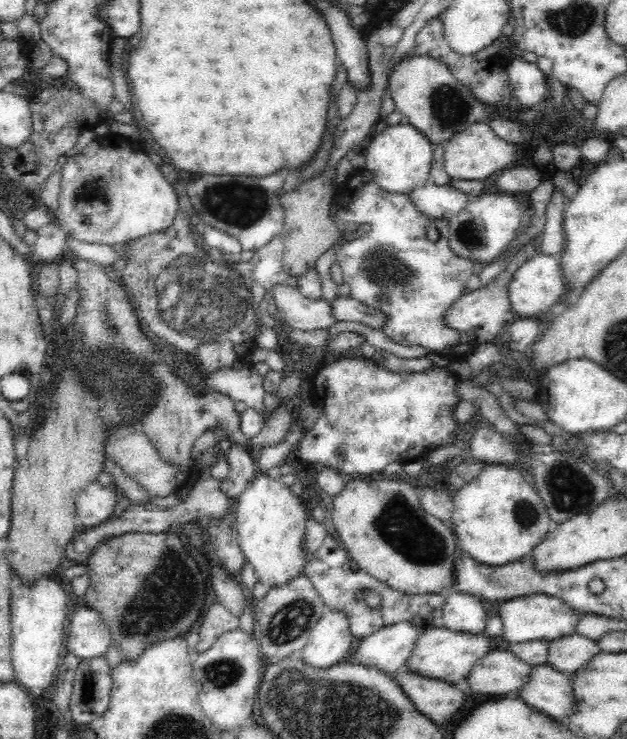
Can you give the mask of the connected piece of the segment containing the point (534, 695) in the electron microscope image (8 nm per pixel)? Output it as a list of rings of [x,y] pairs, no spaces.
[[[548,663],[531,668],[519,697],[528,705],[561,723],[573,709],[573,688],[570,676]]]

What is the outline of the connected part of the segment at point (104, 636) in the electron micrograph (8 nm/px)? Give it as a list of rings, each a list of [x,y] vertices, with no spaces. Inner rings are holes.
[[[79,601],[79,606],[68,621],[67,650],[82,660],[104,656],[112,644],[110,629],[100,613],[86,607]]]

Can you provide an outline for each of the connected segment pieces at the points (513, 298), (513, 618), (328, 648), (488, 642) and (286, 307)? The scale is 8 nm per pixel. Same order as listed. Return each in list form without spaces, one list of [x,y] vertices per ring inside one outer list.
[[[544,253],[534,254],[530,260],[526,260],[512,276],[508,284],[508,297],[512,310],[518,317],[535,317],[542,319],[557,308],[559,303],[570,294],[570,285],[562,275],[562,265],[557,255]]]
[[[536,593],[508,599],[498,606],[503,622],[503,643],[521,643],[533,640],[551,641],[576,633],[579,612],[570,608],[560,598]]]
[[[326,610],[312,628],[301,659],[314,668],[330,668],[343,662],[344,654],[354,641],[350,623],[342,611]]]
[[[446,627],[423,629],[405,665],[408,666],[410,672],[421,674],[426,678],[462,685],[476,661],[501,645],[499,641],[494,641],[485,632],[468,634],[467,632],[454,632]]]
[[[274,284],[272,300],[278,307],[282,323],[296,330],[327,329],[337,322],[330,301],[306,298],[298,288],[288,284]]]

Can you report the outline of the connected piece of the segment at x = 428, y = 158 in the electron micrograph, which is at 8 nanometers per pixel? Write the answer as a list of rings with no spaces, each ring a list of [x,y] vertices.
[[[404,121],[396,126],[388,126],[381,134],[369,137],[364,147],[364,168],[373,174],[373,179],[382,190],[408,195],[408,192],[422,188],[429,182],[434,150],[426,135]]]

